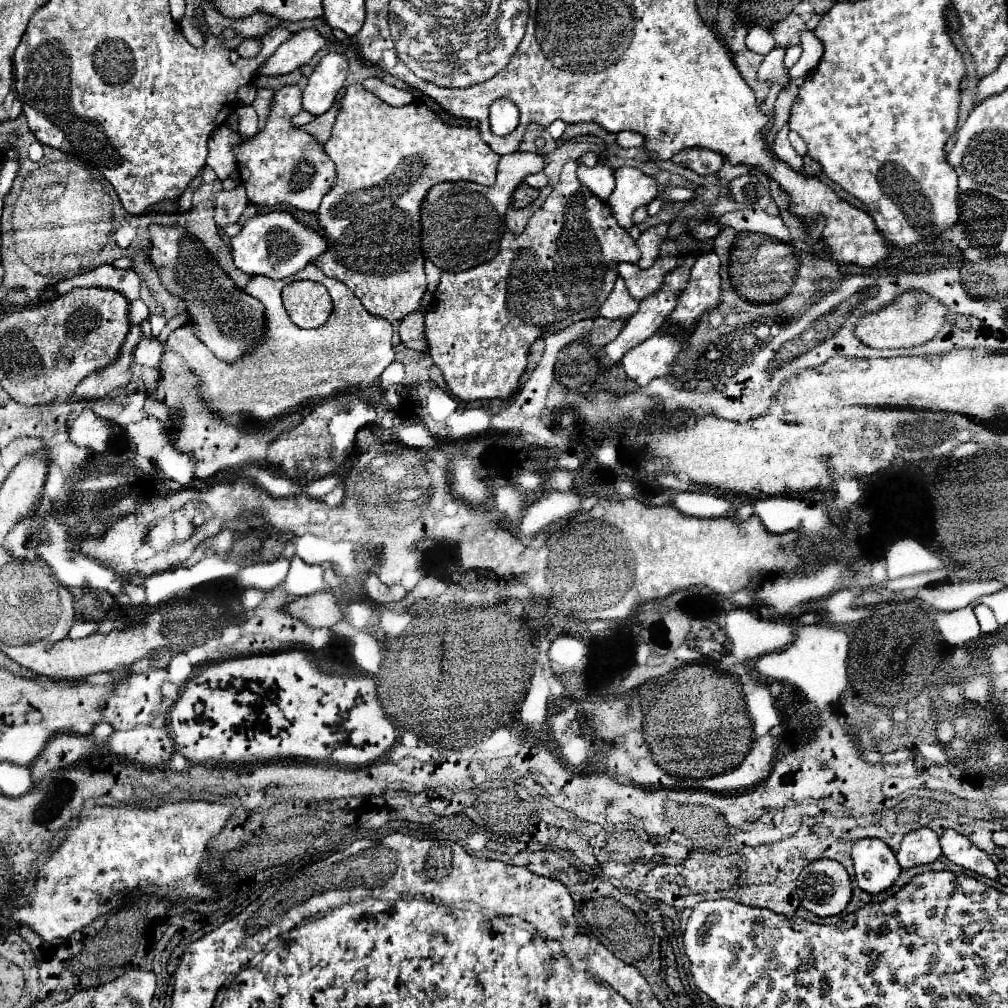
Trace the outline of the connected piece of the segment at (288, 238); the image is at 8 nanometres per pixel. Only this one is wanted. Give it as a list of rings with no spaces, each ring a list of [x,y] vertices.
[[[266,212],[246,220],[240,234],[232,238],[232,256],[236,268],[250,276],[270,276],[282,280],[298,274],[306,264],[326,252],[326,238],[316,230],[300,224],[290,212]]]

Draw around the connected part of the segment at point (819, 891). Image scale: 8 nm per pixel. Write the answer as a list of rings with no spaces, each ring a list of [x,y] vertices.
[[[818,858],[810,862],[796,880],[802,906],[816,916],[840,914],[852,896],[848,872],[836,860]]]

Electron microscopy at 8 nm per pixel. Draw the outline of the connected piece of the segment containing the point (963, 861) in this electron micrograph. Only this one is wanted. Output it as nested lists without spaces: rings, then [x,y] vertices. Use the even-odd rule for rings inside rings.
[[[944,830],[940,836],[940,846],[942,846],[944,856],[950,862],[962,866],[964,870],[970,870],[980,876],[996,880],[998,870],[996,870],[994,862],[988,858],[986,852],[982,852],[980,848],[970,844],[970,840],[966,836],[962,836],[954,830]]]

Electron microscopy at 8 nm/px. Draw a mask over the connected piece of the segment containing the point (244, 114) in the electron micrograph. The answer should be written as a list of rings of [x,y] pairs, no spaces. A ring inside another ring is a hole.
[[[240,106],[236,112],[238,112],[238,118],[240,118],[238,134],[256,134],[258,132],[256,110],[252,106]]]

